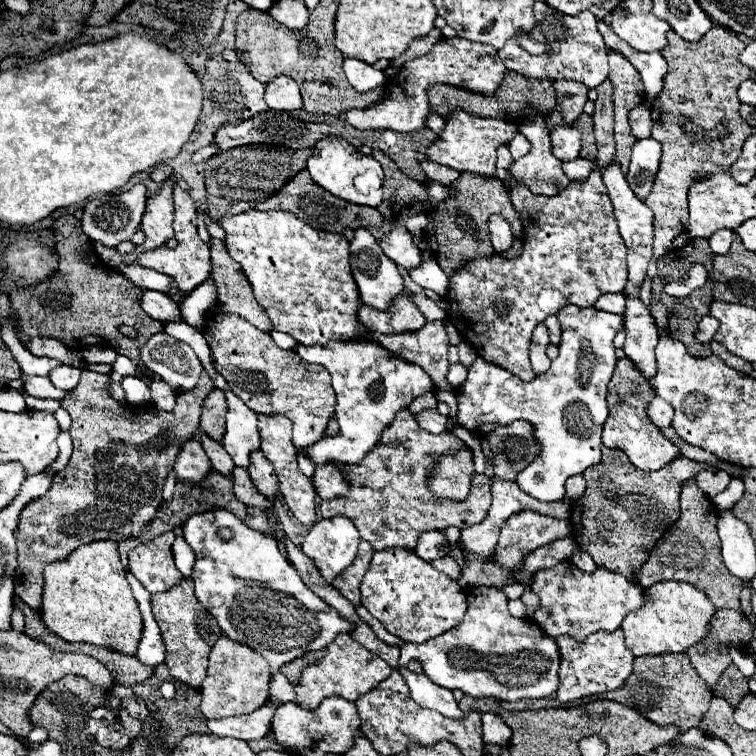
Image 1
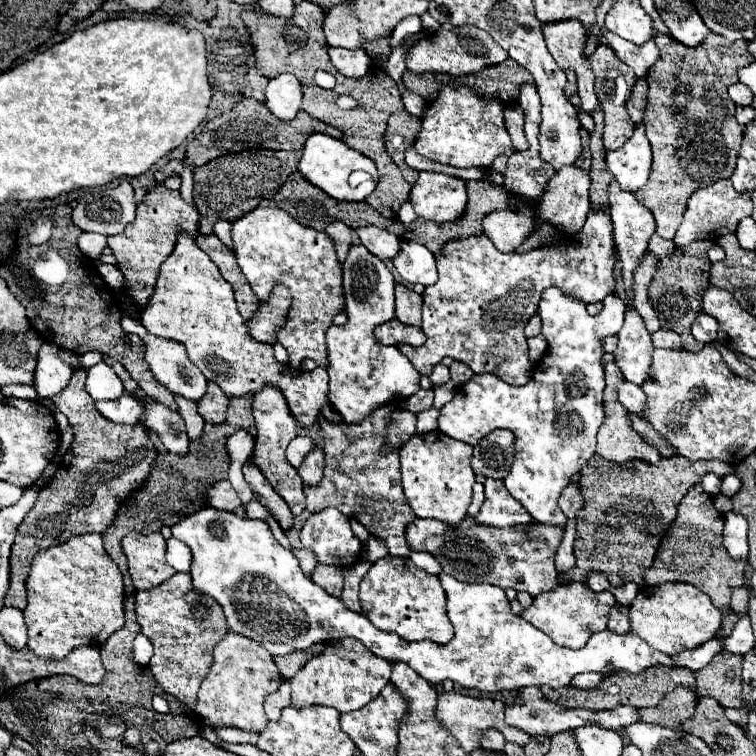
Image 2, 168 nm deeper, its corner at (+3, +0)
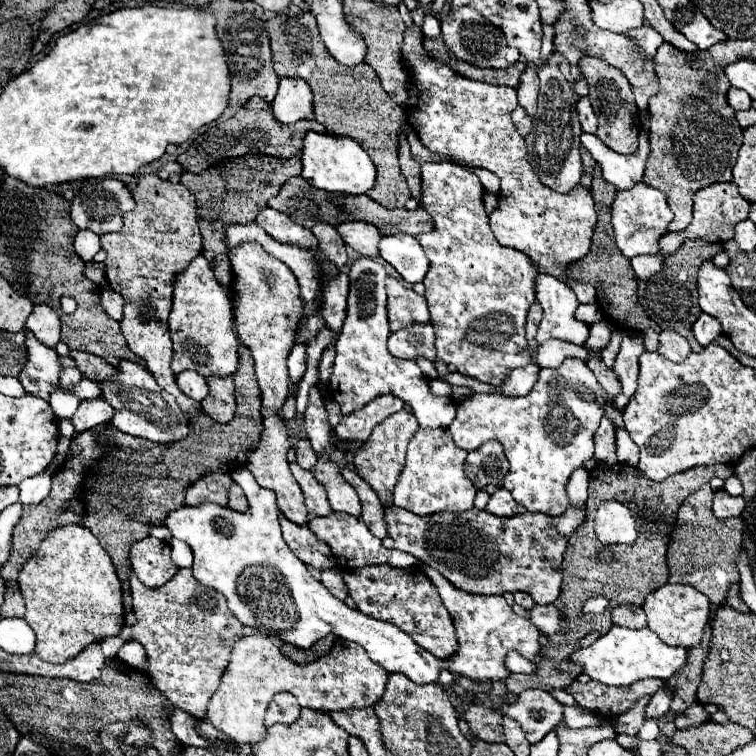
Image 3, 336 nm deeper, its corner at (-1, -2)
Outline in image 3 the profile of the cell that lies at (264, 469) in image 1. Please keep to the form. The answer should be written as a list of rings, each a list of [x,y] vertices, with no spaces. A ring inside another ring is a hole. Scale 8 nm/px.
[[[280,513],[280,525],[284,541],[302,563],[310,563],[316,569],[336,567],[330,549],[326,549],[324,543],[316,539],[316,535],[308,529],[308,525],[294,525],[290,523],[290,519],[286,519],[284,513]]]

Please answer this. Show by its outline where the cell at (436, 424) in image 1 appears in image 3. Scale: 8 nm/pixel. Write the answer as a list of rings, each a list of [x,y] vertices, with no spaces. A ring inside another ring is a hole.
[[[402,409],[402,411],[394,413],[394,415],[390,415],[388,419],[384,419],[380,425],[376,425],[370,439],[362,445],[362,449],[354,457],[354,463],[356,463],[356,469],[358,469],[360,477],[378,493],[382,505],[386,505],[386,507],[392,505],[394,483],[398,481],[398,475],[400,475],[402,467],[404,467],[406,447],[408,447],[408,443],[414,437],[416,431],[418,431],[416,417]]]

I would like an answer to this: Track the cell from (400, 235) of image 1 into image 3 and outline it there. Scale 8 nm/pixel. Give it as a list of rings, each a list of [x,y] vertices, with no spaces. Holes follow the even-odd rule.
[[[348,221],[338,225],[338,233],[350,245],[354,251],[358,251],[364,257],[378,257],[378,243],[382,239],[382,233],[378,227],[362,221]]]

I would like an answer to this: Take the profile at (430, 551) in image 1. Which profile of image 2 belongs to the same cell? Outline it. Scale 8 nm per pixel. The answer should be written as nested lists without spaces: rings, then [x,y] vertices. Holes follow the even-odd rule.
[[[464,517],[458,527],[450,527],[438,519],[414,519],[406,527],[406,543],[410,549],[434,555],[442,569],[454,579],[466,583],[490,583],[500,589],[512,587],[516,591],[526,591],[532,597],[554,589],[558,583],[554,557],[562,535],[564,529],[556,529],[556,525],[530,523],[494,529],[492,525],[478,525],[474,517]],[[448,529],[456,531],[450,533]]]

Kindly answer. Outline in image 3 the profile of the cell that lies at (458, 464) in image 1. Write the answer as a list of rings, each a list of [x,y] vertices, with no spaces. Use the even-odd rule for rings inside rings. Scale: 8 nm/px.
[[[418,429],[408,445],[406,465],[394,487],[394,505],[404,507],[420,517],[444,511],[462,513],[474,507],[476,487],[464,471],[466,455],[468,453],[450,439],[446,429]]]

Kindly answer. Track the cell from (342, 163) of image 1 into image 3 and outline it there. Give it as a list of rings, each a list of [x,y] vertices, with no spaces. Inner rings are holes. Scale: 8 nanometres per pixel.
[[[310,131],[304,137],[304,147],[302,147],[302,177],[308,183],[312,183],[316,189],[346,193],[346,195],[362,195],[374,187],[376,167],[368,157],[368,153],[350,137],[336,137],[330,133]]]

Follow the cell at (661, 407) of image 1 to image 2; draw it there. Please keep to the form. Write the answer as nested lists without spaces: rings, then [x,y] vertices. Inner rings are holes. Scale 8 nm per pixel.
[[[622,381],[616,389],[618,393],[618,401],[630,411],[630,413],[642,413],[644,405],[646,405],[646,395],[642,393],[642,389],[630,381]]]

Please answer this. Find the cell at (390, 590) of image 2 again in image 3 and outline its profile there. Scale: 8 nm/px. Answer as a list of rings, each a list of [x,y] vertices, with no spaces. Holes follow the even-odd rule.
[[[368,565],[362,569],[346,571],[344,581],[348,593],[362,613],[394,623],[404,633],[408,633],[420,647],[436,657],[450,657],[456,651],[456,633],[446,607],[440,601],[436,587],[430,583],[420,567],[392,567],[392,565]]]

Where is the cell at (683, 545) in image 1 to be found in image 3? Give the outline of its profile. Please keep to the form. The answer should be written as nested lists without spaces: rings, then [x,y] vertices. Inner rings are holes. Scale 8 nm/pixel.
[[[706,483],[702,489],[692,493],[682,507],[678,509],[676,527],[672,531],[672,539],[668,545],[668,583],[686,583],[704,593],[712,605],[722,605],[726,601],[726,593],[732,583],[740,583],[740,573],[736,567],[736,559],[742,547],[742,519],[718,519],[712,513],[714,491]]]

